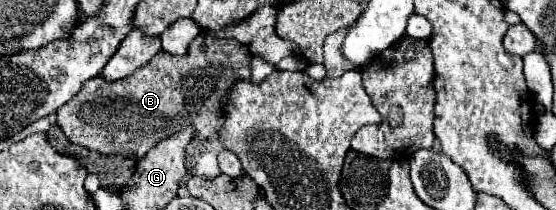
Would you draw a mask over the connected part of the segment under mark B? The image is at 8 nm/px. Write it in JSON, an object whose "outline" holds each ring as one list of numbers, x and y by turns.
{"outline":[[199,33,191,45,187,55,173,57,171,53,159,51,149,63,141,65,135,73,107,83,101,81,101,77,95,77,87,81,81,87,81,93,73,97,73,101,65,103,57,111,57,125,65,135,77,145,83,145,87,149,95,149,103,155,119,153,123,157,133,155,135,161,147,155,149,149,153,149,159,141,183,131,185,127,193,127,197,133,197,141,205,143,219,137,219,129,223,125,223,101,225,95,231,91,231,85,235,81,249,81,251,79,251,53,247,45,235,41,235,39,217,39,209,37,207,33]]}

